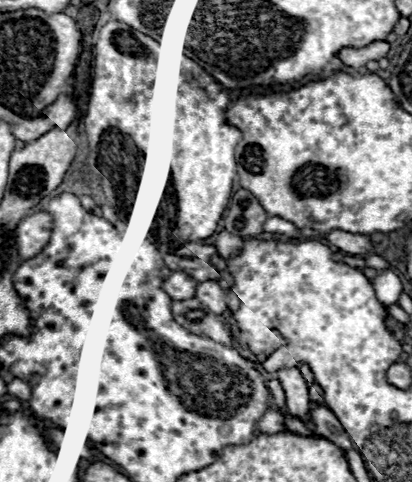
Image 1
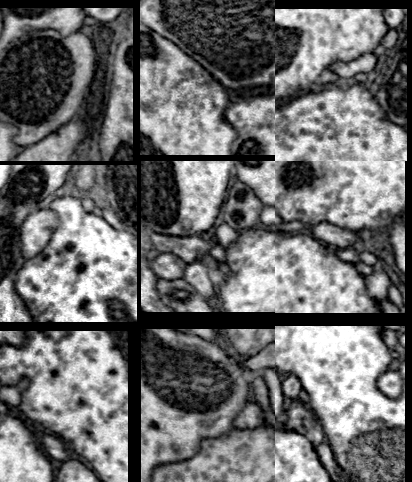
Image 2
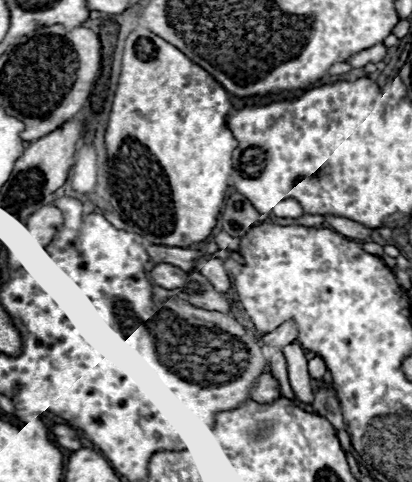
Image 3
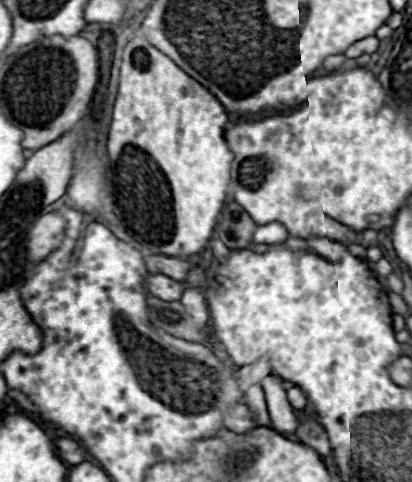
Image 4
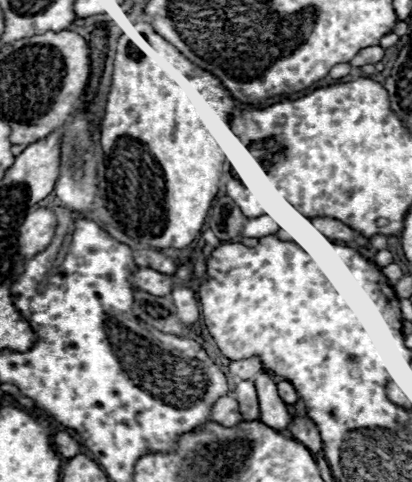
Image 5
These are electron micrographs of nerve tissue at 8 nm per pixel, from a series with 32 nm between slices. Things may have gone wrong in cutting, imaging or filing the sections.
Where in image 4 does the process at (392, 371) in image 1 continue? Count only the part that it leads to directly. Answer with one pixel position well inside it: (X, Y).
(402, 372)

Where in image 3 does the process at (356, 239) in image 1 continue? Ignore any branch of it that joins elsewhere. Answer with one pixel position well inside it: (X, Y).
(344, 226)

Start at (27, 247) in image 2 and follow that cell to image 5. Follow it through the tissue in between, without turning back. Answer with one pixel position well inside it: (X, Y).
(36, 232)

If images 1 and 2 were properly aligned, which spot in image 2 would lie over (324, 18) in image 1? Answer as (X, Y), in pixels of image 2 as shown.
(315, 30)

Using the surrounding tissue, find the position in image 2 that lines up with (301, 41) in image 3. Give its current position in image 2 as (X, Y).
(289, 53)

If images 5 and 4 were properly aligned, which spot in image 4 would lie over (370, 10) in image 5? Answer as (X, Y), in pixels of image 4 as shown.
(365, 2)

